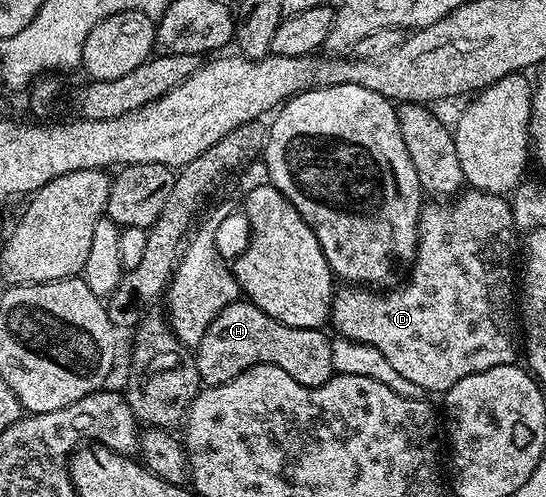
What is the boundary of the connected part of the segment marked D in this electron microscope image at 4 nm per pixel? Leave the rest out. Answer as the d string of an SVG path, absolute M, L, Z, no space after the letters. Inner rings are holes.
M471 188L463 189L453 202L454 206L449 206L451 203L446 200L430 200L423 205L422 214L418 217L418 252L409 267L410 282L404 283L402 287L399 285L397 288L383 289L381 292L375 292L361 284L342 284L335 289L334 298L330 301L329 325L334 326L333 333L337 337L346 338L349 342L375 346L380 356L384 356L384 360L388 360L388 364L392 364L392 368L396 368L396 372L404 376L404 380L412 380L412 384L420 384L420 388L427 395L445 395L446 391L452 388L452 384L456 384L456 380L464 380L464 376L472 376L488 368L509 366L517 359L514 357L517 354L519 357L520 354L520 314L516 309L516 266L514 270L514 249L517 246L519 249L520 234L514 223L511 203L503 195L489 194L488 191Z

